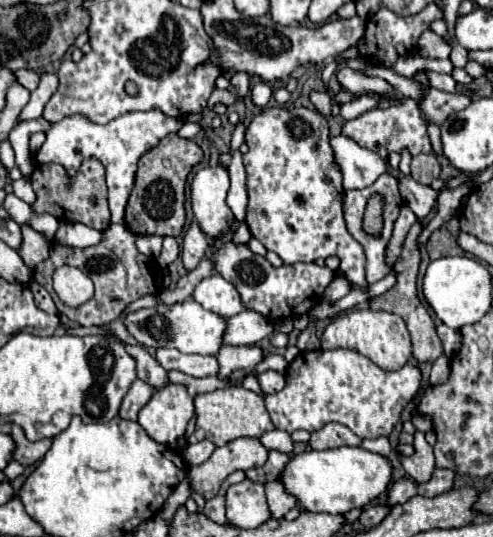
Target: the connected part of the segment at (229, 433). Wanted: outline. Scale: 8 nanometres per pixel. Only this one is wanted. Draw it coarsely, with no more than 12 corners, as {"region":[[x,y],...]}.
{"region":[[242,386],[198,394],[188,442],[216,446],[274,430],[262,396]]}

